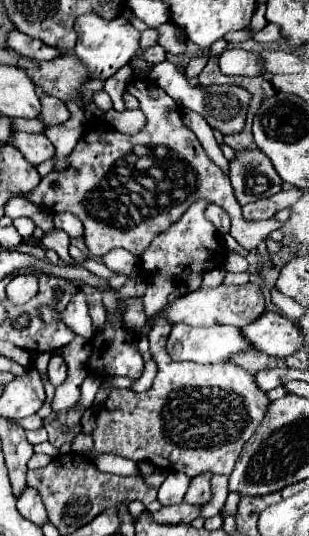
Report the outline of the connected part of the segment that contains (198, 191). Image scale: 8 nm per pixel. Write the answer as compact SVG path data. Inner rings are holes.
M133 79L127 91L139 99L147 127L137 135L123 135L107 129L103 123L87 123L83 137L69 155L69 169L43 177L39 187L31 195L25 195L31 203L51 213L69 211L77 215L85 229L85 245L95 257L117 247L141 255L153 237L169 229L197 199L207 199L223 207L231 217L231 235L249 251L271 231L283 227L283 221L275 219L255 223L243 219L229 177L207 157L195 133L183 123L175 99L160 87L149 89L149 79Z

